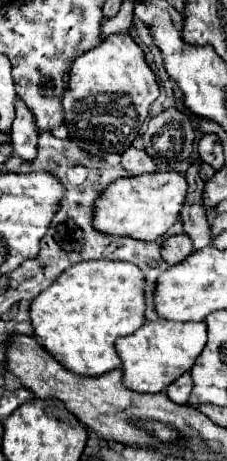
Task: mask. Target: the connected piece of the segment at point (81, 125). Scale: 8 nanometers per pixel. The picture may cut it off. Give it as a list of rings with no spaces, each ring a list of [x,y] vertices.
[[[111,34],[99,46],[79,56],[69,70],[69,86],[61,100],[69,140],[95,158],[123,154],[139,136],[149,106],[157,96],[157,76],[145,62],[141,46],[129,34]]]

